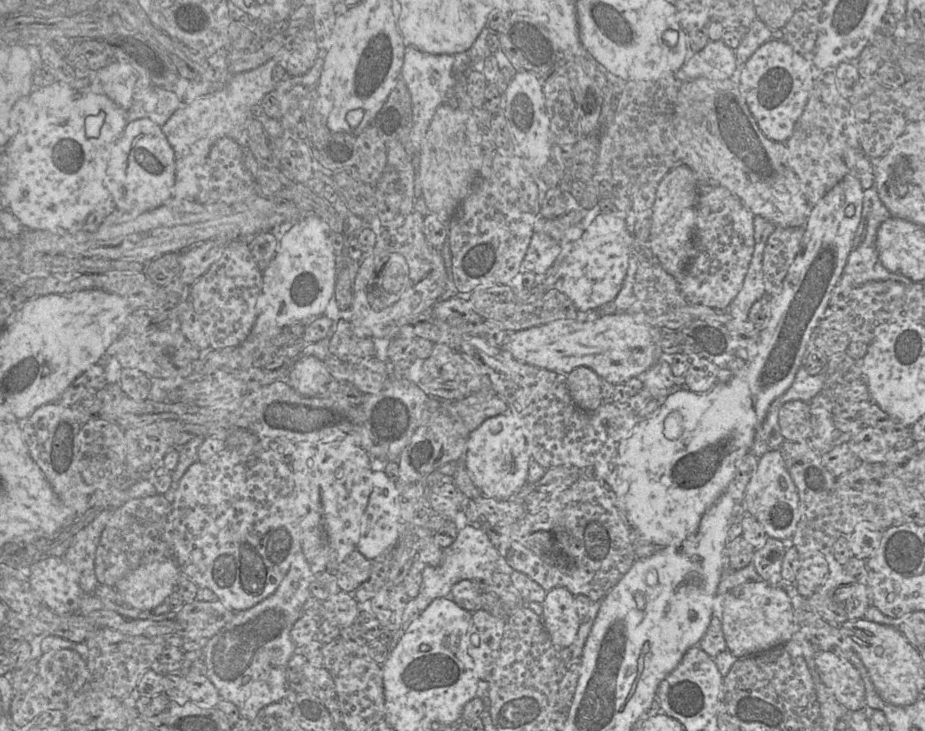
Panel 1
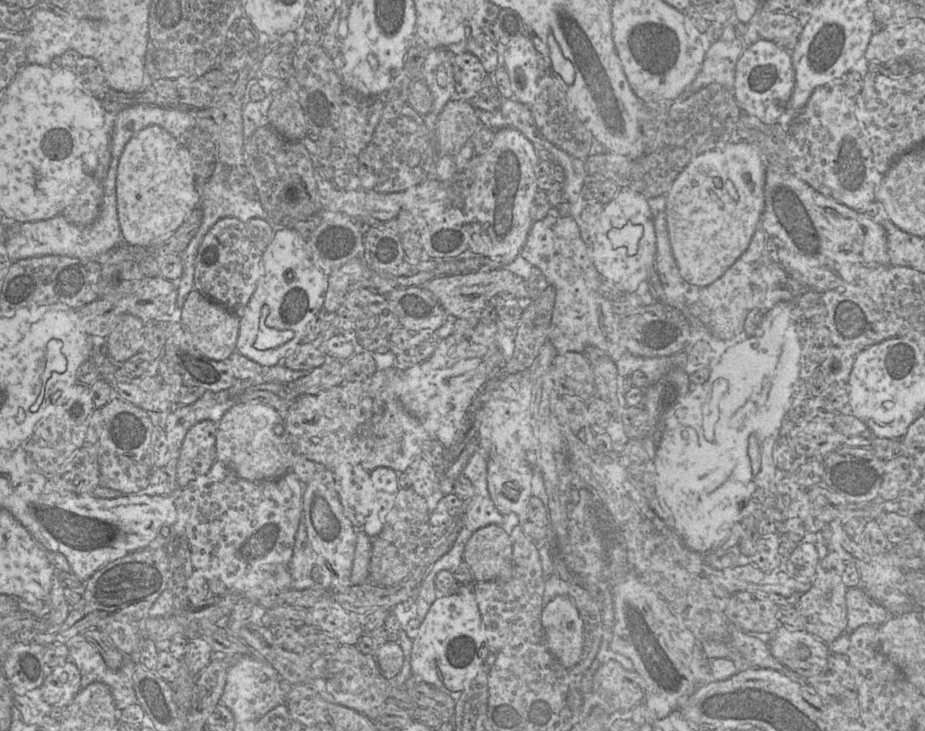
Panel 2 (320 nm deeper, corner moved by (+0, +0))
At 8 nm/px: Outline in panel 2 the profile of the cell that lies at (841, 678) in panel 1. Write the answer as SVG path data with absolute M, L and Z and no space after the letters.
M779 625L770 640L772 655L786 668L804 678L809 678L827 669L831 654L828 644L807 631L790 630Z

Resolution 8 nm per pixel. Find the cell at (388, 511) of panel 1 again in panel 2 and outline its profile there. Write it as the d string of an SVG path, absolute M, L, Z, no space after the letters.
M342 463L332 473L337 483L335 489L346 517L356 531L363 531L370 538L375 538L382 531L399 491L396 472L385 467L369 471L359 464Z

